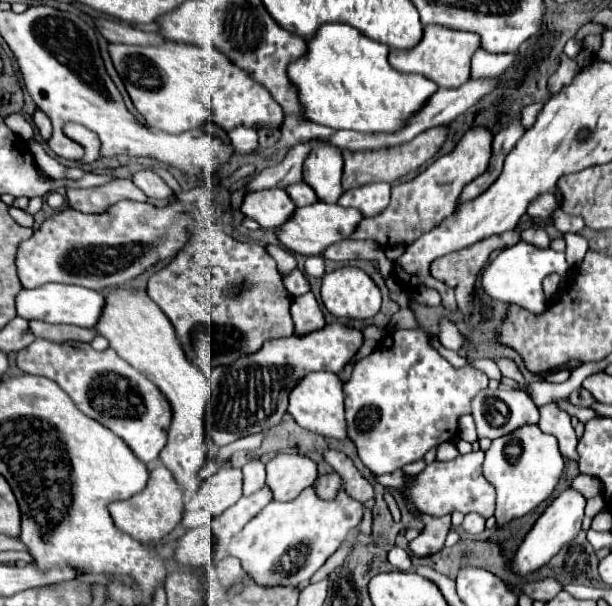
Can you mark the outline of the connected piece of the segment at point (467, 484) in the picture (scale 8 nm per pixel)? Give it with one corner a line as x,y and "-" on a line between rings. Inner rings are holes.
472,451
472,453
466,453
466,455
458,455
452,461
444,461
444,463
434,461
432,465
428,465
418,475
418,479
408,483
408,487
404,487
404,483
402,483
402,475
404,473
400,469
390,473
390,475
378,477
378,481
382,485
396,487
422,513
430,513
430,515
440,517
440,515
454,513
454,511
460,511
460,513
476,511
476,513
480,513
482,517
488,519
494,513
494,497
496,497
496,493
494,493
494,487
482,475
482,459
484,459
482,451

